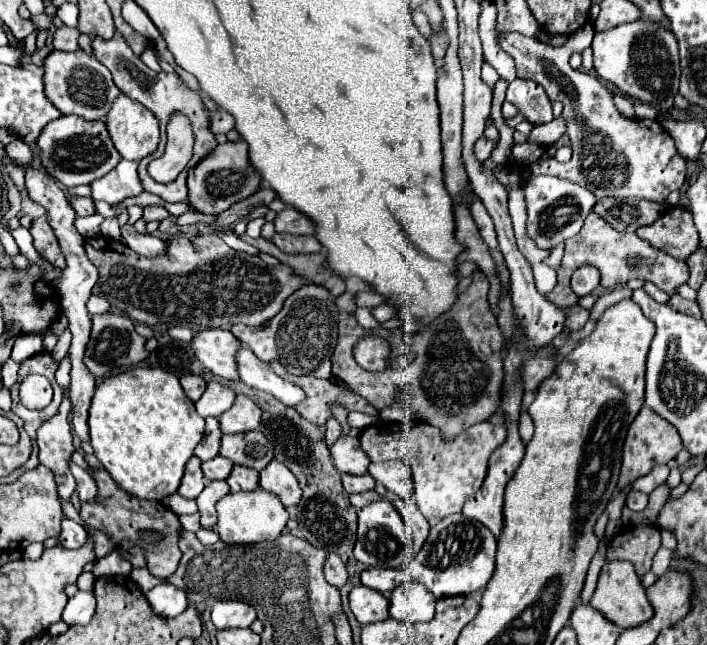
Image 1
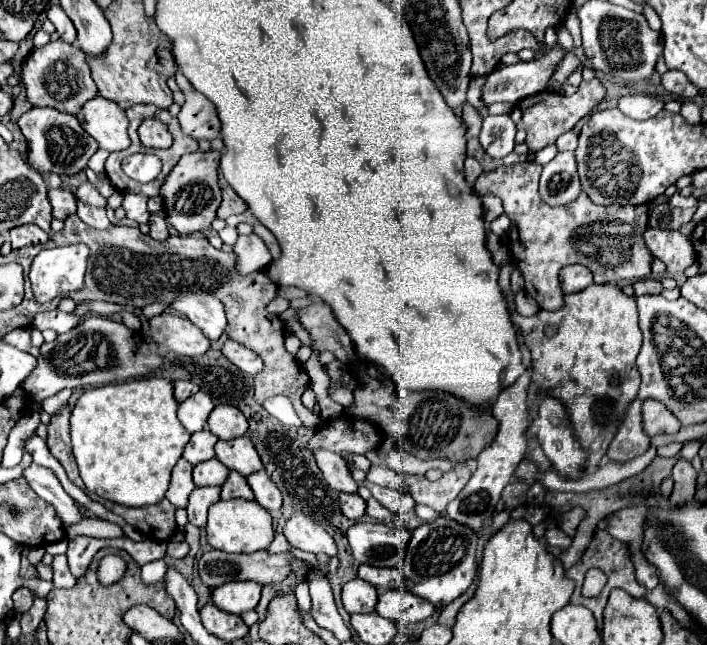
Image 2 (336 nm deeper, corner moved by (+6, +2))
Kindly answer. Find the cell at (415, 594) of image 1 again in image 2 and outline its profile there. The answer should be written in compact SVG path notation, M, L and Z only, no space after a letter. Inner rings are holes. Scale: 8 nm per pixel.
M398 588L398 590L386 590L378 596L376 612L396 624L414 624L432 616L434 606L414 596L412 592Z

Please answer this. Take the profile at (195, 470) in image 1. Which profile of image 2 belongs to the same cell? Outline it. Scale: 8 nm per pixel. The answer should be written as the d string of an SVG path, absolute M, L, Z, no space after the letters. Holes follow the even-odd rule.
M184 458L178 460L178 464L172 470L172 480L170 480L170 488L166 492L166 498L176 506L176 508L186 508L188 504L188 496L194 490L194 482L192 482L192 464L186 462Z

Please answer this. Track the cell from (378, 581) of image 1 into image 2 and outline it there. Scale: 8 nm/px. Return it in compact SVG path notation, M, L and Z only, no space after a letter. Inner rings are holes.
M362 564L358 570L358 576L378 590L388 590L388 588L400 588L404 584L404 574L398 568L374 568L368 564Z

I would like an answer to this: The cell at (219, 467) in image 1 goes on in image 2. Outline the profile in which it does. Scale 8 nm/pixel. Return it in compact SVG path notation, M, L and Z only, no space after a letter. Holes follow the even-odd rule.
M206 460L194 466L194 484L196 486L222 486L228 476L228 468L218 460Z

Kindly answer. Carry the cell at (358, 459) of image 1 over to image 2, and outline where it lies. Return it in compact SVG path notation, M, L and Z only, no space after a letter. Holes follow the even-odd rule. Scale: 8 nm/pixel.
M318 450L314 452L314 458L324 474L324 480L330 484L330 488L338 490L338 492L348 492L354 494L358 490L358 484L354 482L350 470L346 468L346 462L328 450Z

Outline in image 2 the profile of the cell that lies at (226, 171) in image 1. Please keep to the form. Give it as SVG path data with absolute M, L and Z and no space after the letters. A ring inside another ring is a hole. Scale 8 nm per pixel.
M216 150L208 152L194 152L182 156L182 160L174 166L174 172L166 178L160 196L164 200L166 220L172 224L180 234L202 232L210 228L212 220L216 218L216 210L220 206L220 186L218 186L218 162L222 154Z

